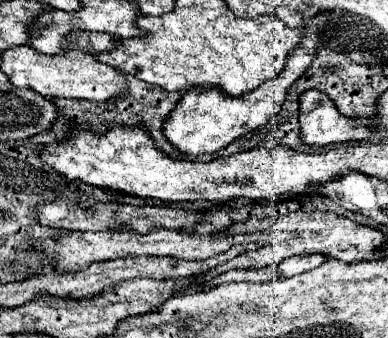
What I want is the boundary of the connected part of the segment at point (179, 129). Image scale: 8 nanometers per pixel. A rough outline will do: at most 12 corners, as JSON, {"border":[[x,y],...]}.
{"border":[[324,16],[306,20],[284,72],[244,96],[186,92],[166,118],[184,154],[214,154],[282,110],[310,68]]}

